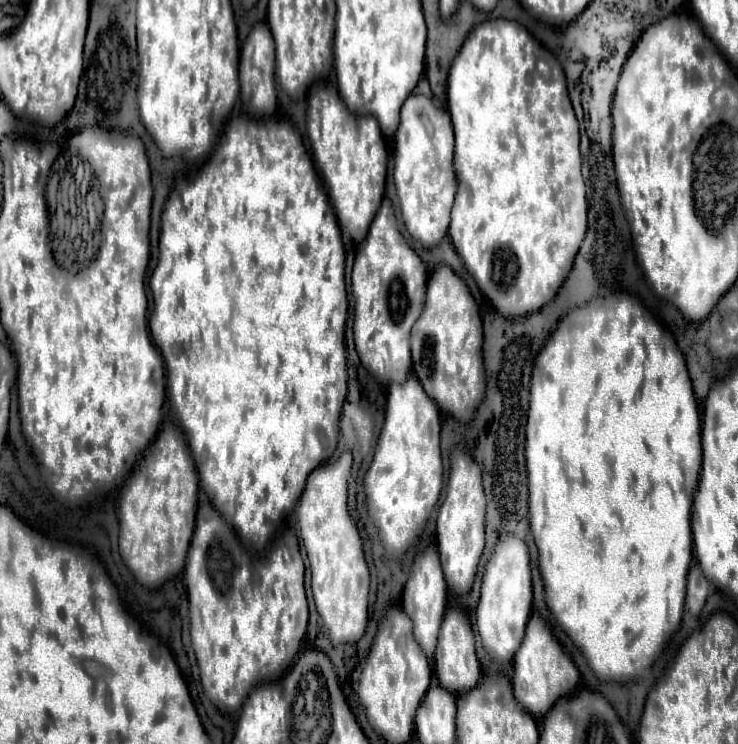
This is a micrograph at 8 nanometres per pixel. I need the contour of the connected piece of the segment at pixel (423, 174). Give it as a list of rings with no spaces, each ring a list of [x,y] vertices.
[[[423,95],[407,97],[401,109],[401,123],[395,133],[395,187],[401,217],[410,237],[431,249],[447,235],[449,213],[455,201],[457,183],[453,169],[453,125],[449,113]]]

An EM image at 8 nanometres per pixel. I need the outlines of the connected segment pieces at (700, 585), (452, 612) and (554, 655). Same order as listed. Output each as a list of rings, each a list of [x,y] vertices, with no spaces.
[[[693,565],[689,571],[689,579],[687,579],[687,599],[685,599],[687,611],[693,617],[701,615],[707,593],[709,593],[709,581],[705,581],[705,575],[701,573],[701,569],[697,565]]]
[[[447,609],[445,613],[437,641],[437,653],[435,653],[435,673],[439,685],[455,695],[471,691],[473,687],[477,687],[481,679],[481,667],[475,655],[475,637],[471,631],[471,621],[463,609]]]
[[[533,615],[527,625],[525,639],[517,651],[513,665],[513,693],[523,709],[533,717],[545,717],[545,713],[565,695],[569,695],[579,683],[579,671],[563,651],[559,641],[553,637],[549,627],[539,615]]]

